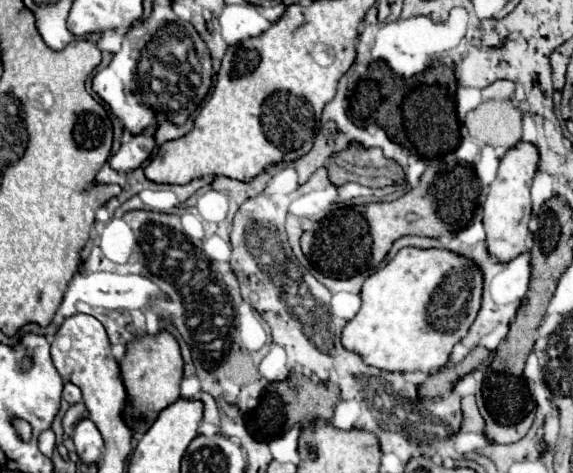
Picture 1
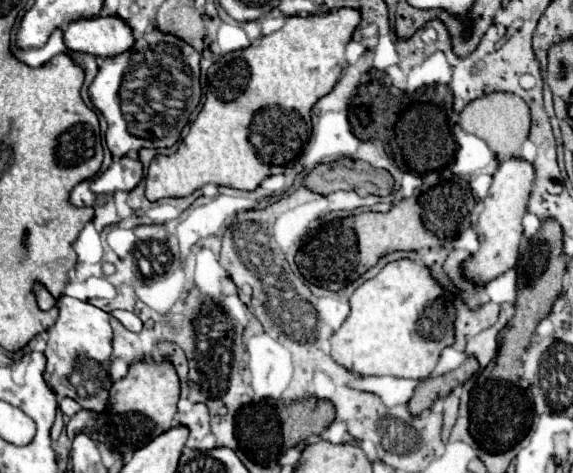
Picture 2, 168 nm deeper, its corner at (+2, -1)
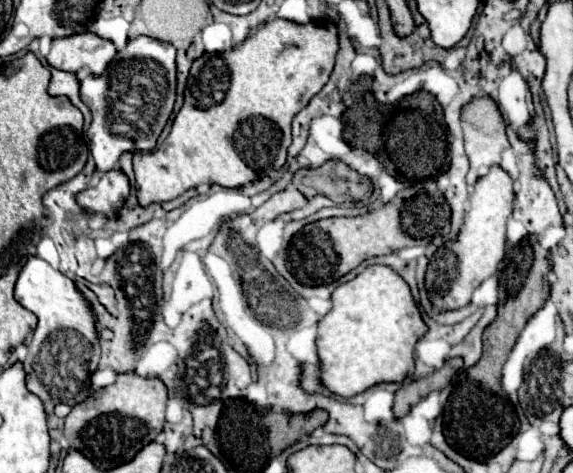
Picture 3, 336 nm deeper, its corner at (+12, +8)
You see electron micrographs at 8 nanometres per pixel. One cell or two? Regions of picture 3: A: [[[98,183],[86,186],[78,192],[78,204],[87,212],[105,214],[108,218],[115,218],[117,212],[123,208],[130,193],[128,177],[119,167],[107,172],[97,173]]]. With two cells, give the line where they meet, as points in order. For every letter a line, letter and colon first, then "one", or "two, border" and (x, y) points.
A: one

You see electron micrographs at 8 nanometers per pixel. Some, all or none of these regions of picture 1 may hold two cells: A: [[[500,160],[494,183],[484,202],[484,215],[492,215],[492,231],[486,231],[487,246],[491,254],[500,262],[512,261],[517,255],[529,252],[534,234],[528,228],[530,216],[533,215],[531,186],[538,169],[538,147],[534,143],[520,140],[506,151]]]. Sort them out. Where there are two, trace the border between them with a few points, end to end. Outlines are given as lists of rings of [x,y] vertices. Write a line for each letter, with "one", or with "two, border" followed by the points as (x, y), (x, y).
A: one

